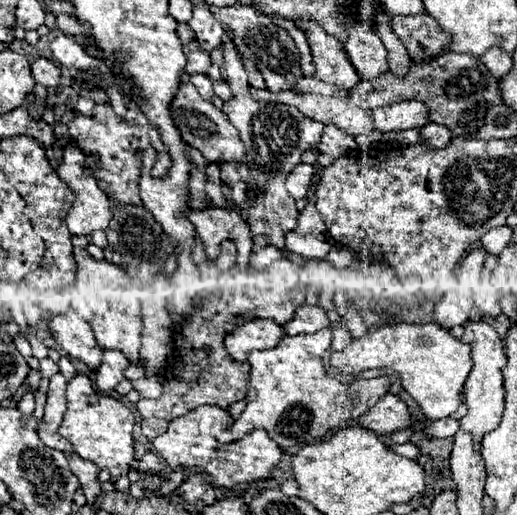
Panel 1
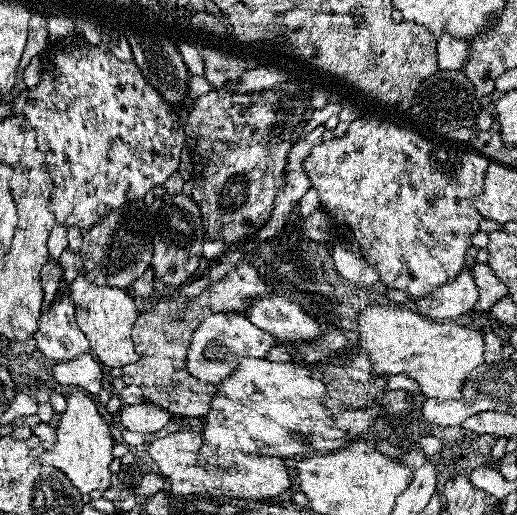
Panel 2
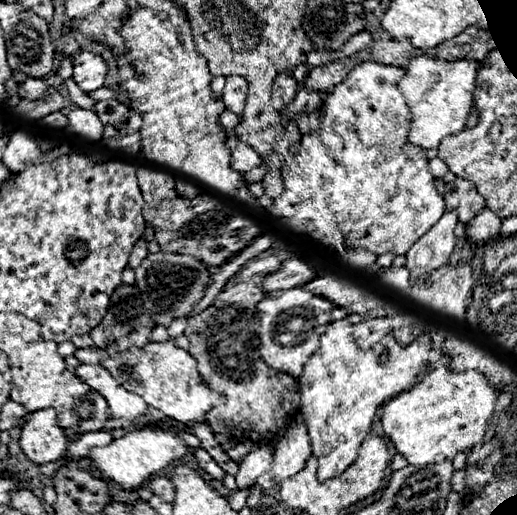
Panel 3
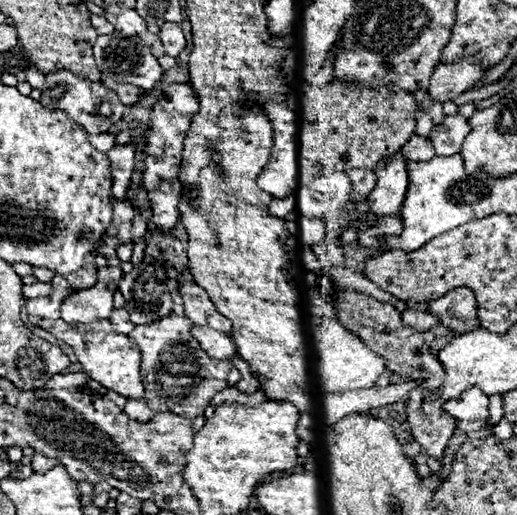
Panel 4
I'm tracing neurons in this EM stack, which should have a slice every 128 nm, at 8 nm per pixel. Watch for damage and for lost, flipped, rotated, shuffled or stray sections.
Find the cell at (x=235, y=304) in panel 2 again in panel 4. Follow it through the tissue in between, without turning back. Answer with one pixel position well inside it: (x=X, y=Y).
(x=178, y=378)

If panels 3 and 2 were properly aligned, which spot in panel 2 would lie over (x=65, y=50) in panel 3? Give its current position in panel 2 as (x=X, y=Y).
(x=188, y=2)

